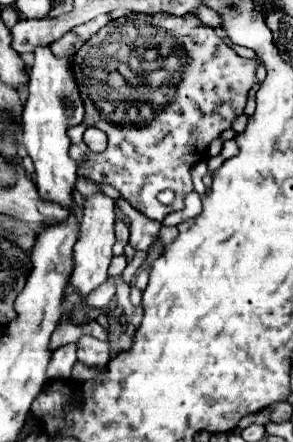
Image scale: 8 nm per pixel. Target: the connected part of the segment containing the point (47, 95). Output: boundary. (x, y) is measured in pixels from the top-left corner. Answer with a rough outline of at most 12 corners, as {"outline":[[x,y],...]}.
{"outline":[[34,50],[22,144],[44,200],[72,208],[66,130],[84,120],[66,56]]}

